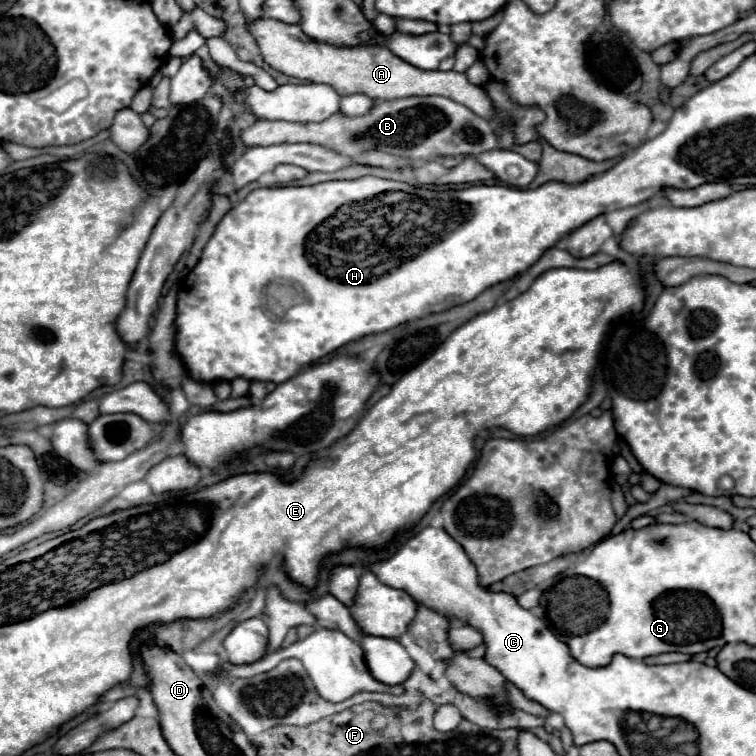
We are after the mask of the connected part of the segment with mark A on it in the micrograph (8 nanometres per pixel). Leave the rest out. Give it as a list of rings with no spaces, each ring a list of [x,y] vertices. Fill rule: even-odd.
[[[257,18],[257,20],[247,20],[247,30],[253,34],[263,60],[287,74],[295,76],[301,80],[309,82],[321,82],[321,84],[331,84],[337,94],[347,96],[347,94],[367,94],[369,98],[379,98],[379,100],[393,100],[393,98],[407,98],[407,96],[447,96],[459,104],[465,104],[479,116],[487,116],[491,120],[493,108],[491,100],[483,92],[483,88],[473,86],[467,82],[465,74],[453,72],[455,58],[445,58],[439,64],[439,70],[449,70],[449,72],[439,72],[439,70],[421,70],[411,66],[409,62],[401,60],[395,56],[389,48],[379,46],[375,52],[367,52],[363,46],[343,46],[331,44],[331,42],[321,42],[311,36],[307,36],[297,24],[285,24],[275,18]]]

